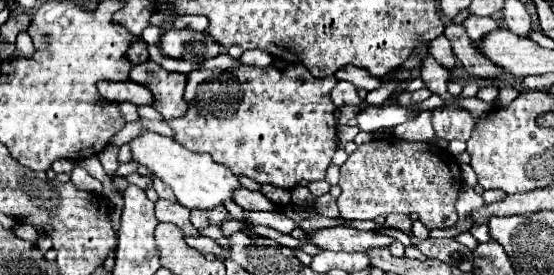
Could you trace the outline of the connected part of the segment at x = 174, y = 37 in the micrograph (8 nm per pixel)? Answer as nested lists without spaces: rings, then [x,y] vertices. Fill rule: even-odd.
[[[174,28],[162,34],[158,46],[164,52],[164,56],[176,58],[176,60],[190,60],[190,62],[202,62],[226,50],[212,38],[206,38],[202,32],[174,30]]]

